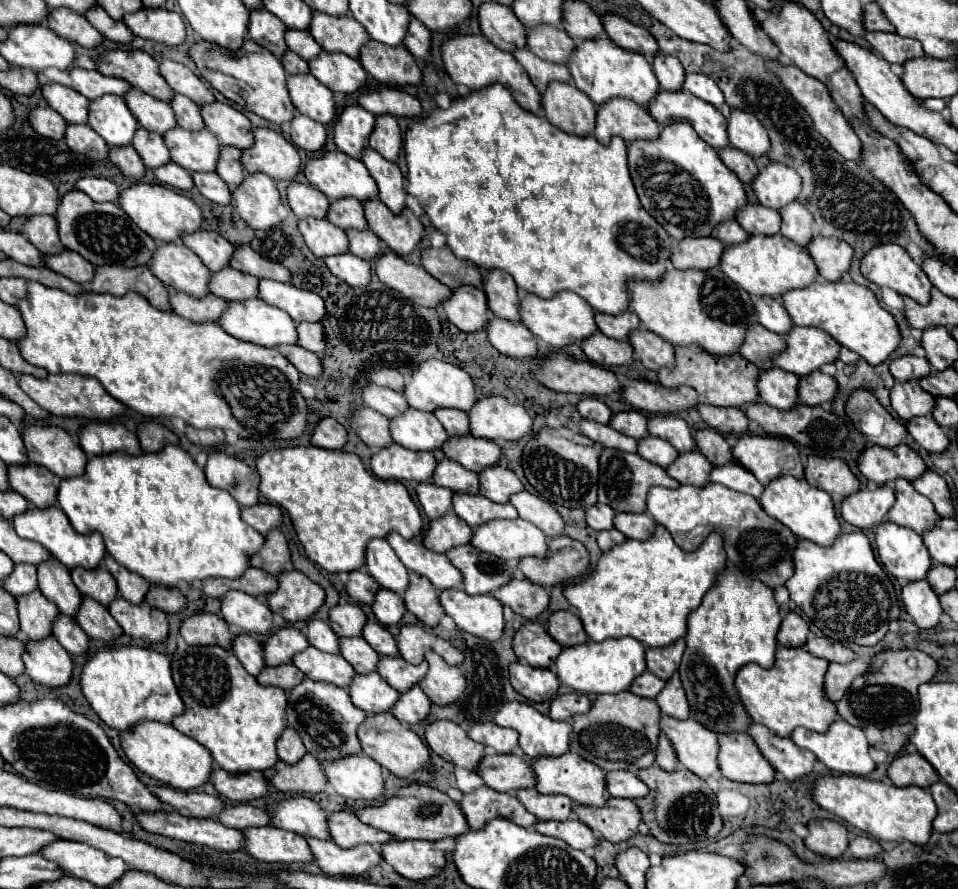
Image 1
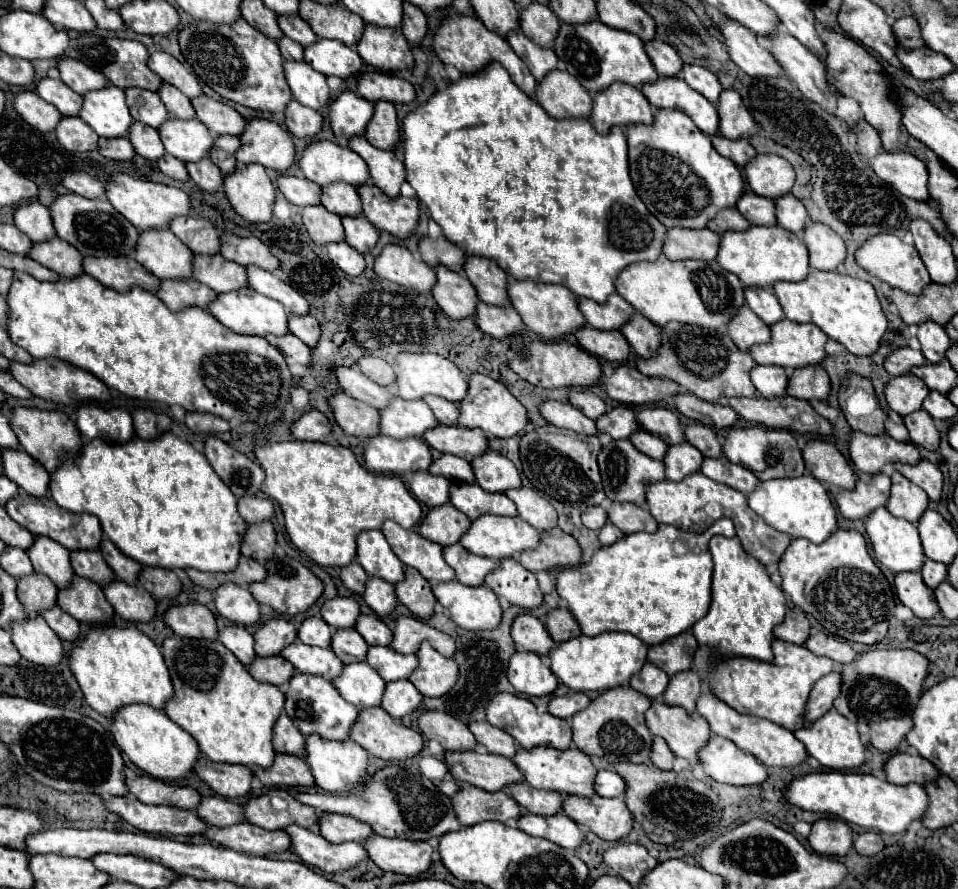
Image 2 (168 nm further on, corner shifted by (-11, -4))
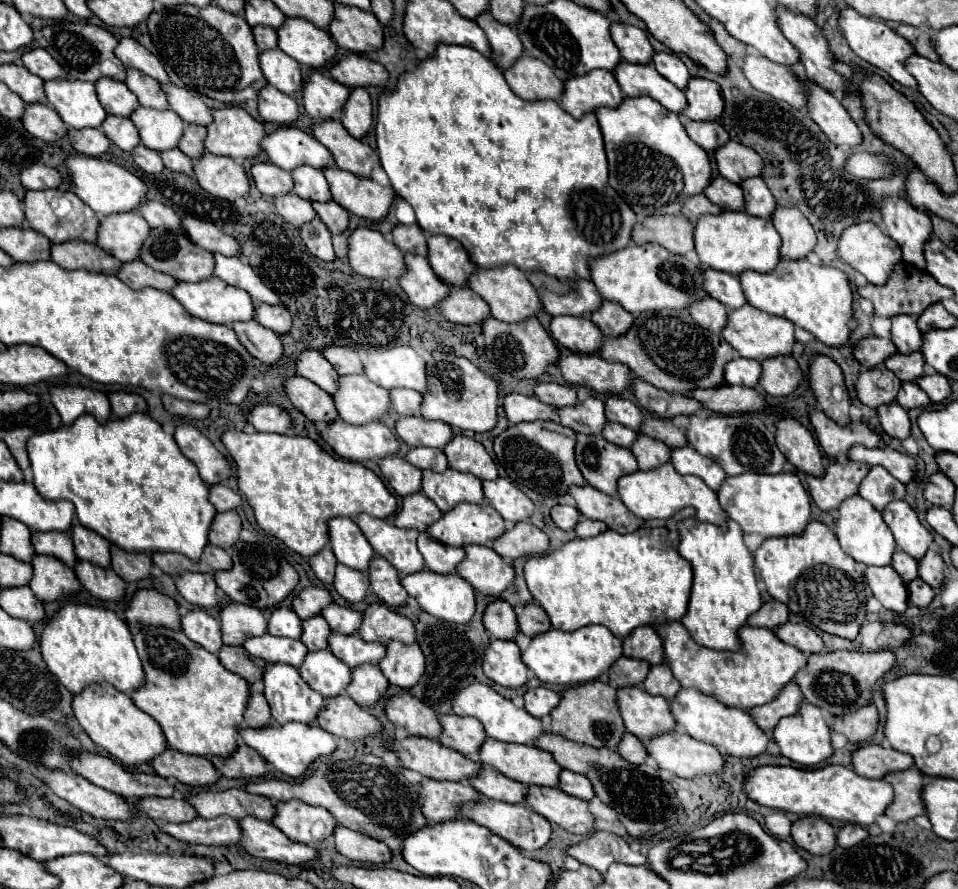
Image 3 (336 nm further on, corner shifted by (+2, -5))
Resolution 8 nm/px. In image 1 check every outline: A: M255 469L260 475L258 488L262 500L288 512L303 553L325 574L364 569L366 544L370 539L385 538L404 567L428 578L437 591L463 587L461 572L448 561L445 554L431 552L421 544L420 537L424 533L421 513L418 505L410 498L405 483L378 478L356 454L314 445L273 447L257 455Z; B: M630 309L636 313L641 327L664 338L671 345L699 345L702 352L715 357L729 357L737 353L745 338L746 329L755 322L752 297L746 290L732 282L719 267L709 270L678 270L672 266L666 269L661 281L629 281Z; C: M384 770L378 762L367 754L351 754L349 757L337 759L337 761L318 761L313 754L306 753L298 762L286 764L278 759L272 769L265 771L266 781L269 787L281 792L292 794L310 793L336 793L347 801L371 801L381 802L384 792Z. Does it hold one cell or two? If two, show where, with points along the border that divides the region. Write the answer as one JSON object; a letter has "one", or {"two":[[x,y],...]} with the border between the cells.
{"A":{"two":[[384,537],[393,530],[404,537],[419,539]]},"B":"one","C":{"two":[[319,761],[318,764],[325,775],[328,789]]}}

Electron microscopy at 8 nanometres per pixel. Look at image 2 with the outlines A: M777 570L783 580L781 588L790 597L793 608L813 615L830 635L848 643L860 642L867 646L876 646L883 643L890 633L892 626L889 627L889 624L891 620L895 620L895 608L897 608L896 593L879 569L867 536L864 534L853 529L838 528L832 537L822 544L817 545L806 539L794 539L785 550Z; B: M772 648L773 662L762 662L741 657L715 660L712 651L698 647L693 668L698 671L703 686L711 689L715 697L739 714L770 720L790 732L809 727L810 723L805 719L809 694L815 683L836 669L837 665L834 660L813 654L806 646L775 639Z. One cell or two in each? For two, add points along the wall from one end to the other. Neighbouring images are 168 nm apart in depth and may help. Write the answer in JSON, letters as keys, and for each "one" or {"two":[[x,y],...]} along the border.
{"A":"one","B":"one"}

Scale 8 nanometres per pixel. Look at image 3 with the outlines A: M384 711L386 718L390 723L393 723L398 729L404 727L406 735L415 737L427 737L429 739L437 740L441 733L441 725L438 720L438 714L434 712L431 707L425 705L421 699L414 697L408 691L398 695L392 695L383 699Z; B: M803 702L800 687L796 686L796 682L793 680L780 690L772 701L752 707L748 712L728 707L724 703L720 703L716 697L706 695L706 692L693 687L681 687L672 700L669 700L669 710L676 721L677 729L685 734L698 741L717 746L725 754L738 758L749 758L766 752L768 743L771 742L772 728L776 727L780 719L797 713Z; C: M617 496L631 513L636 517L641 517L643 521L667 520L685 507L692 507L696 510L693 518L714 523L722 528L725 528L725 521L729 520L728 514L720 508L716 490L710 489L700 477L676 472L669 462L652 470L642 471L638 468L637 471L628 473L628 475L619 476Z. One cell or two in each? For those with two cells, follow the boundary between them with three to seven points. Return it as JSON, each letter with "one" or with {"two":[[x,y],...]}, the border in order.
{"A":"one","B":{"two":[[748,712],[747,714],[751,719],[769,735]]},"C":"one"}

